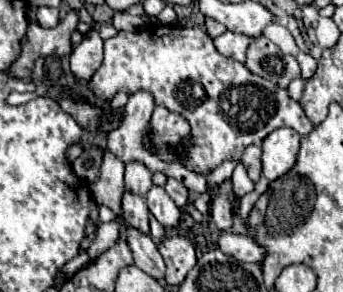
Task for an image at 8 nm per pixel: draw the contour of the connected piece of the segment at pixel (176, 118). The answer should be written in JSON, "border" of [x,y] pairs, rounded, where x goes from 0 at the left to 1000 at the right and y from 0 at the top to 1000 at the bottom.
{"border":[[[472,360],[449,373],[437,428],[449,435],[449,476],[461,476],[461,490],[519,490],[531,462],[554,455],[548,414]]]}

